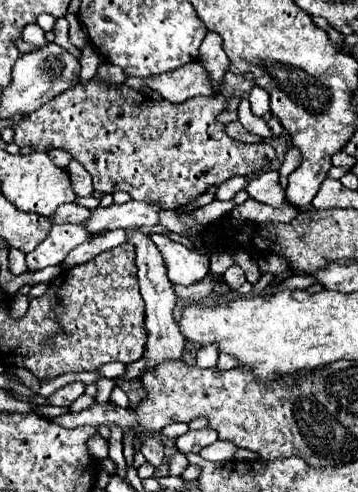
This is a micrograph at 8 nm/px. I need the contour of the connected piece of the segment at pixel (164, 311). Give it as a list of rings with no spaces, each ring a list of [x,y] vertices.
[[[127,228],[127,242],[135,246],[135,264],[137,264],[137,278],[141,296],[145,300],[145,328],[147,328],[147,344],[143,358],[147,360],[147,370],[153,370],[157,364],[165,360],[181,360],[185,338],[181,336],[175,320],[173,320],[173,308],[175,308],[175,292],[171,280],[167,280],[167,270],[163,268],[163,256],[159,256],[159,250],[155,244],[151,244],[149,234],[145,234],[141,228]]]

